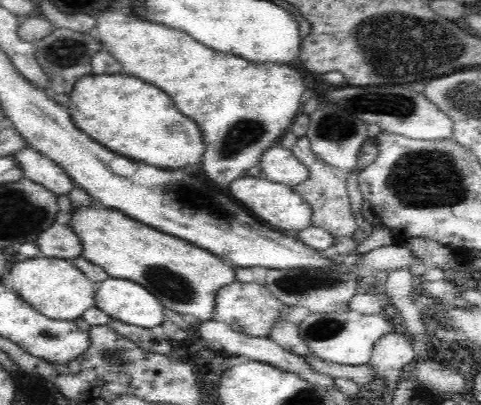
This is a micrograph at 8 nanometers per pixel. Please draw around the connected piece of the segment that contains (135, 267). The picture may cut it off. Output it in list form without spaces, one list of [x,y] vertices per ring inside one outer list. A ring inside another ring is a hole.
[[[98,204],[94,208],[91,208],[90,206],[73,206],[70,215],[71,219],[69,227],[71,227],[73,231],[75,231],[75,234],[79,235],[79,239],[81,239],[82,256],[89,260],[89,262],[93,262],[93,264],[101,266],[101,268],[103,268],[103,270],[105,270],[111,278],[122,278],[144,286],[151,294],[153,294],[153,296],[157,297],[157,300],[159,300],[165,308],[169,308],[169,310],[173,310],[173,312],[178,312],[179,314],[191,314],[191,316],[195,316],[195,318],[200,320],[200,322],[212,320],[213,318],[216,318],[214,309],[217,292],[219,292],[221,288],[231,284],[231,282],[237,281],[237,278],[235,277],[235,268],[231,264],[225,263],[222,259],[218,259],[207,250],[201,250],[197,246],[191,245],[191,242],[181,241],[180,238],[158,232],[158,230],[150,228],[150,226],[146,226],[145,224],[142,224],[142,222],[134,221],[119,210],[109,209]]]

